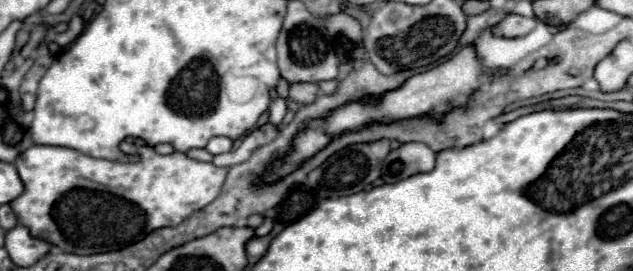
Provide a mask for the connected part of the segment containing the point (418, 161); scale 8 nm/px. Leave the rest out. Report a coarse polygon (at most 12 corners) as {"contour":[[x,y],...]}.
{"contour":[[404,143],[384,159],[384,183],[432,171],[428,145]]}

